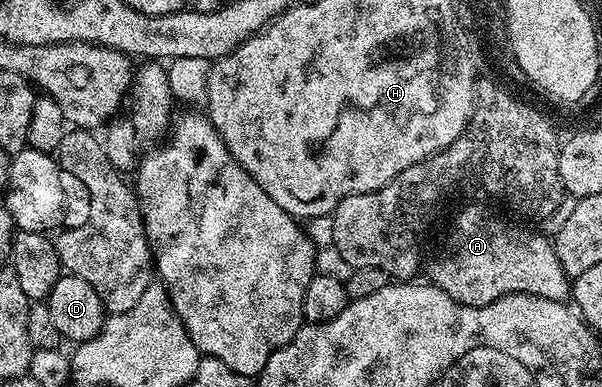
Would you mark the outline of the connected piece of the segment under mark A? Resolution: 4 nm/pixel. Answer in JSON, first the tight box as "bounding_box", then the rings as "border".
{"bounding_box":[428,208,571,308],"border":[[[473,208],[463,209],[453,228],[453,245],[446,256],[439,257],[430,266],[428,283],[443,290],[443,294],[451,294],[455,302],[476,308],[487,306],[507,294],[531,294],[568,301],[571,277],[565,273],[563,266],[559,266],[553,240],[541,232],[532,232],[529,229],[532,227],[509,220],[484,216]]]}

